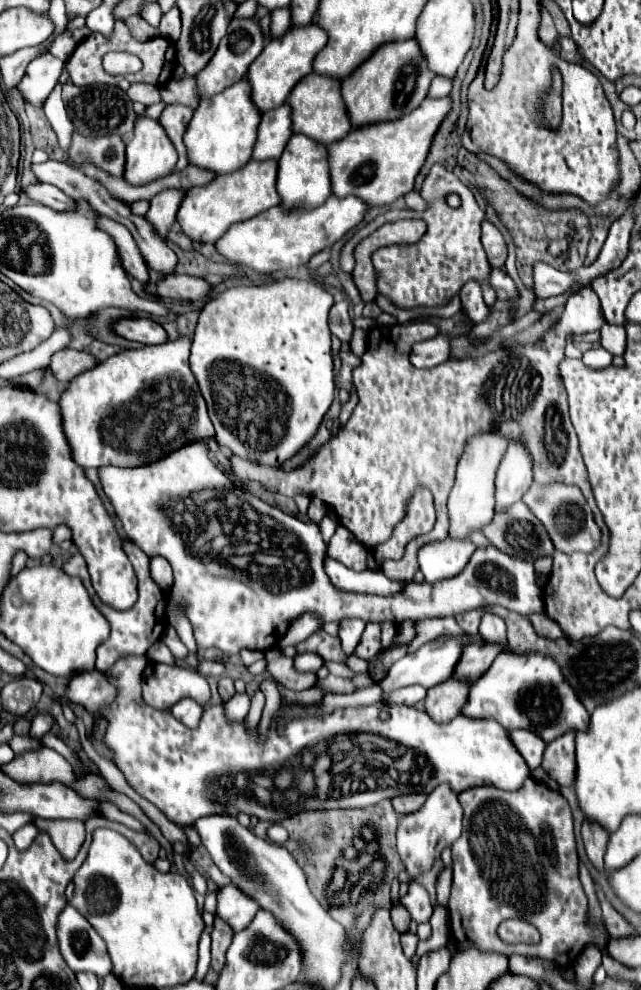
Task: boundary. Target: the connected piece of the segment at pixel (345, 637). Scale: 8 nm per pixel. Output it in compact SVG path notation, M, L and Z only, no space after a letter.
M361 619L339 621L339 639L341 639L345 655L351 655L355 651L363 629L365 629L365 621L361 621Z

